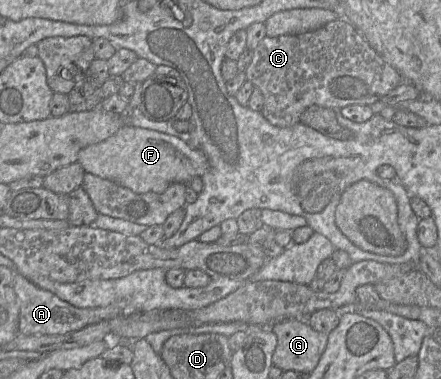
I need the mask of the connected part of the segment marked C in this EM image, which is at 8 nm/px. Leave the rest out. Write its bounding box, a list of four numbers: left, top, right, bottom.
[245,18,403,128]

